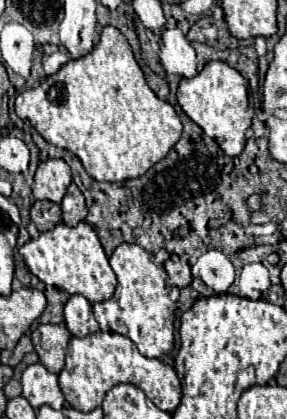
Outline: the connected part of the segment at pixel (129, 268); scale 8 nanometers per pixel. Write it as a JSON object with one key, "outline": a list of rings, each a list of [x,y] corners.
{"outline":[[[119,244],[109,257],[110,266],[119,282],[117,290],[109,300],[97,302],[93,308],[101,330],[127,336],[147,358],[161,358],[173,348],[175,342],[175,304],[169,298],[168,276],[164,269],[169,257],[165,249],[149,254],[139,244]]]}

